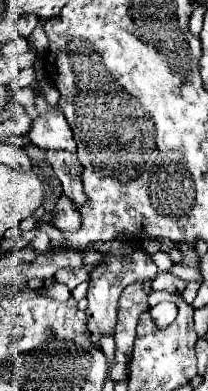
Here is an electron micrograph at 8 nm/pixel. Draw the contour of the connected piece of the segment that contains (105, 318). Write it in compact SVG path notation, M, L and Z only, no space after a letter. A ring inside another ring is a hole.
M134 250L128 256L114 256L114 254L104 254L98 270L90 272L90 288L88 288L88 338L98 344L102 334L112 334L114 326L116 326L116 306L118 306L118 298L122 294L122 290L132 284L132 282L152 282L158 274L156 264L152 262L152 258L142 252L142 250Z

